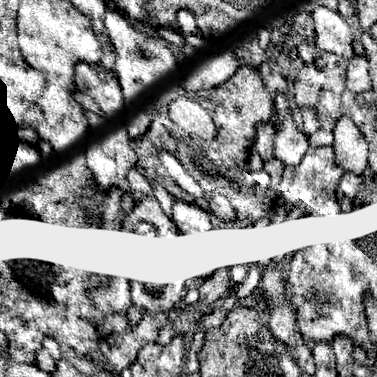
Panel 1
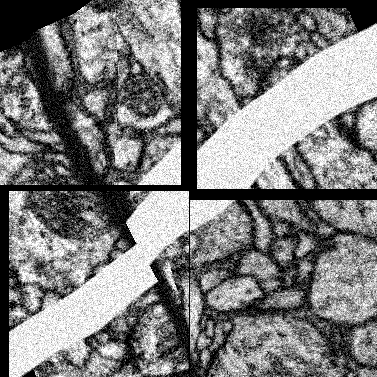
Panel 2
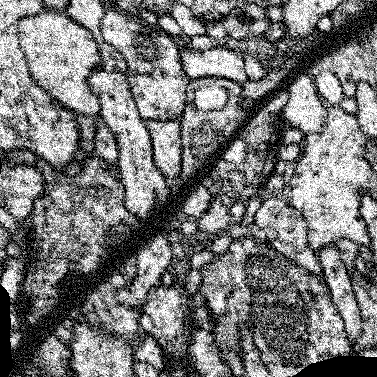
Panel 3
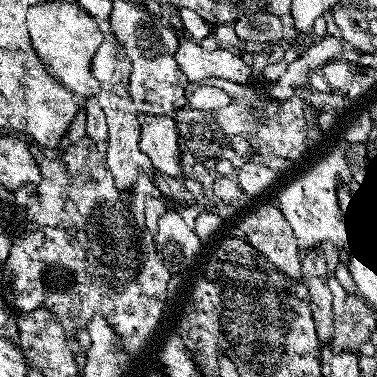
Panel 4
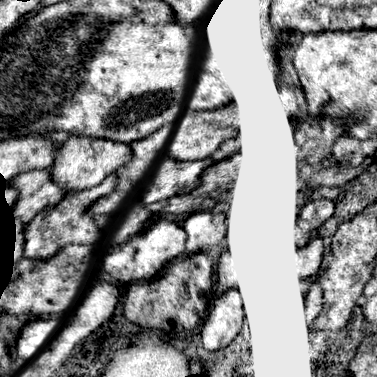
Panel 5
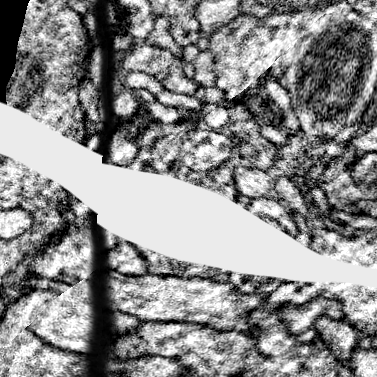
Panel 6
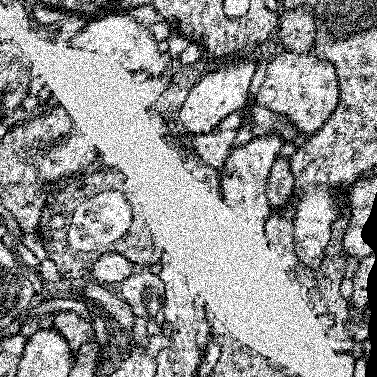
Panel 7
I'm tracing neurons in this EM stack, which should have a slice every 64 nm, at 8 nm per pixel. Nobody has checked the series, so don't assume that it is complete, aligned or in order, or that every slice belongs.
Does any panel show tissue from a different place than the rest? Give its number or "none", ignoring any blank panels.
5

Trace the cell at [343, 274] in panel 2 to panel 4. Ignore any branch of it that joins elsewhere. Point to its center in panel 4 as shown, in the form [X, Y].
[64, 36]

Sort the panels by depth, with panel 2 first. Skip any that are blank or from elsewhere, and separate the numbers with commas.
2, 7, 6, 1, 3, 4

